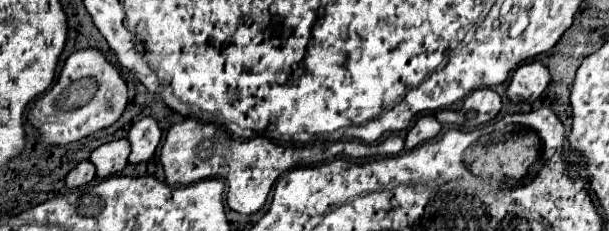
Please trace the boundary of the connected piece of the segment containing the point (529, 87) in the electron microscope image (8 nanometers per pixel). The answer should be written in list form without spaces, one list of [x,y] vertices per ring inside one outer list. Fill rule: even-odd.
[[[539,61],[525,63],[515,71],[507,89],[507,97],[513,103],[521,103],[521,101],[533,103],[539,99],[539,95],[547,89],[549,83],[551,83],[551,73],[543,63]]]

